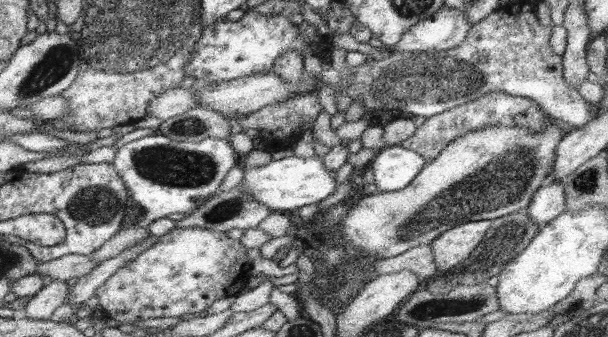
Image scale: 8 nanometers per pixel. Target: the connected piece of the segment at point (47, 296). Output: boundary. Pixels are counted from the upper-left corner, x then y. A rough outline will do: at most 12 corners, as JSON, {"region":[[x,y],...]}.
{"region":[[52,281],[32,296],[21,315],[49,319],[66,303],[67,281]]}

